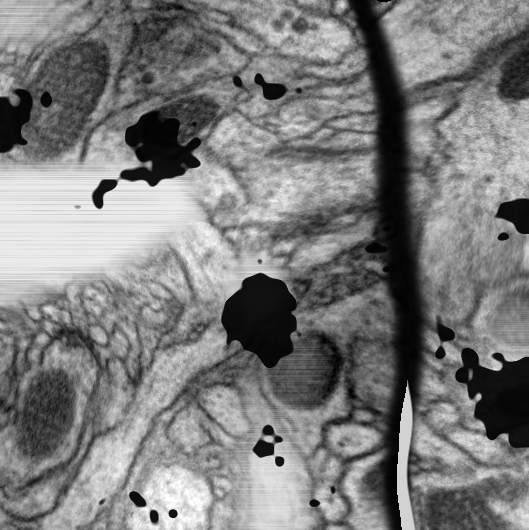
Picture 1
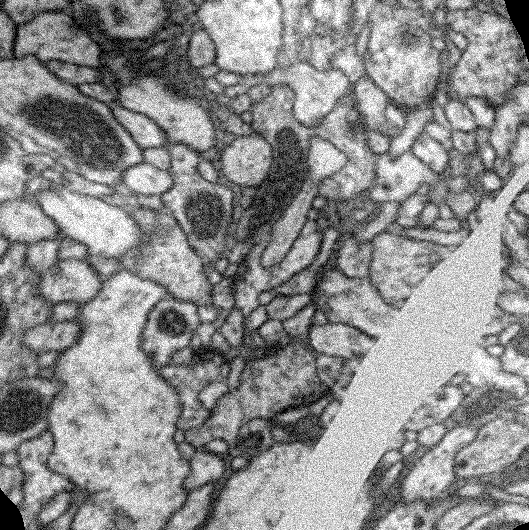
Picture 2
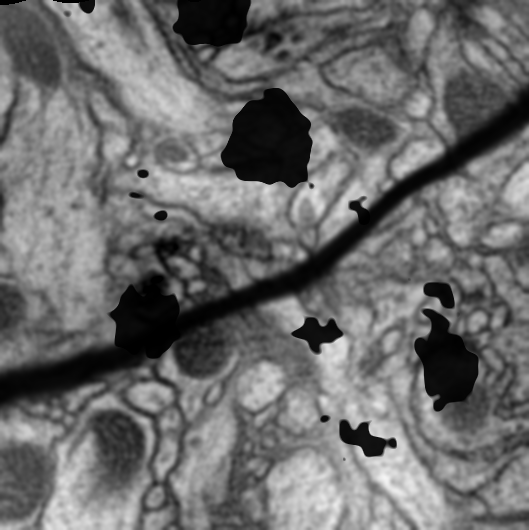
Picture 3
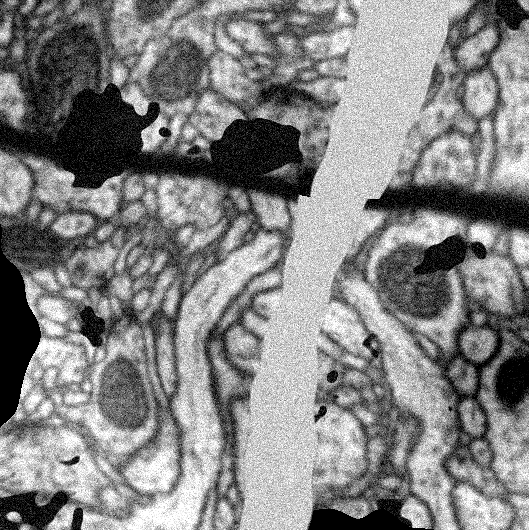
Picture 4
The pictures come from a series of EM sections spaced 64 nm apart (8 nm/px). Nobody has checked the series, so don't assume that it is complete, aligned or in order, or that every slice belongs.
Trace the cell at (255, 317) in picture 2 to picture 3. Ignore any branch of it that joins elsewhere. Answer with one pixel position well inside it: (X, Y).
(257, 269)

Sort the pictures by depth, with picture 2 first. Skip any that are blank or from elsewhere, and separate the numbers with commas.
2, 3, 1, 4

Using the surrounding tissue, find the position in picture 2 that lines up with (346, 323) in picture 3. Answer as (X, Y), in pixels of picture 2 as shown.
(344, 176)

